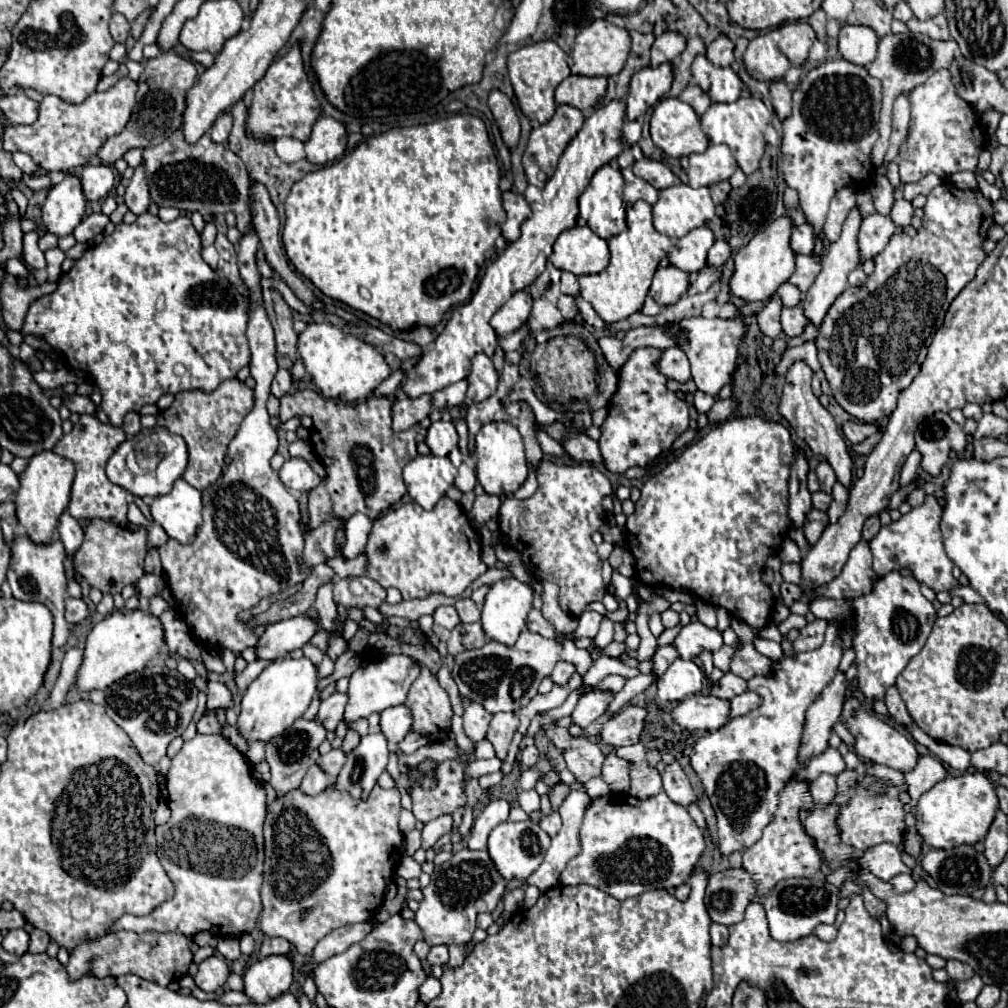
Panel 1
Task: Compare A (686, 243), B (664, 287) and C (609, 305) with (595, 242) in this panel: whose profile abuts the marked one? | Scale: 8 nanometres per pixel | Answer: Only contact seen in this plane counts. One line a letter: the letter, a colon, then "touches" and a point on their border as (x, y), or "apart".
A: apart
B: apart
C: touches (604, 268)

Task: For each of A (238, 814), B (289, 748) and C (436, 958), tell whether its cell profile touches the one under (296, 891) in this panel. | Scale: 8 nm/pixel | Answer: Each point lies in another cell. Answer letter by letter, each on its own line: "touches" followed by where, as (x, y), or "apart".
A: touches (262, 866)
B: touches (287, 791)
C: apart

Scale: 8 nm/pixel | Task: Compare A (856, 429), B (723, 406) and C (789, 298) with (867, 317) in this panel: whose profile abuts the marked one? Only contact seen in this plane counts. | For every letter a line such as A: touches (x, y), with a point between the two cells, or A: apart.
A: touches (865, 421)
B: apart
C: apart

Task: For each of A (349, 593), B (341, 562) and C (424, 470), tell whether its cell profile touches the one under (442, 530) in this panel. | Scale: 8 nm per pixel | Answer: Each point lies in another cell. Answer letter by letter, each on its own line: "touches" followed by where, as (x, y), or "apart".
A: touches (376, 581)
B: touches (367, 563)
C: touches (424, 508)

